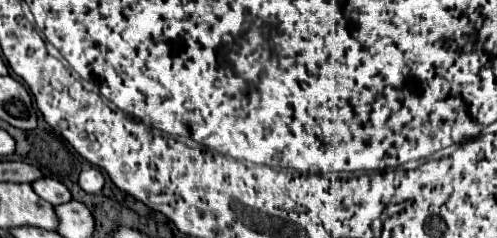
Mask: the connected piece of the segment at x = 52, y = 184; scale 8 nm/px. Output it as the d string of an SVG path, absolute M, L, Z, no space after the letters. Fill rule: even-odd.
M42 177L42 179L34 181L32 187L34 187L34 191L36 191L44 201L48 201L48 203L52 203L52 205L62 205L62 203L68 203L68 201L72 199L68 187L62 185L60 181L56 181L56 179L50 179L50 177Z

